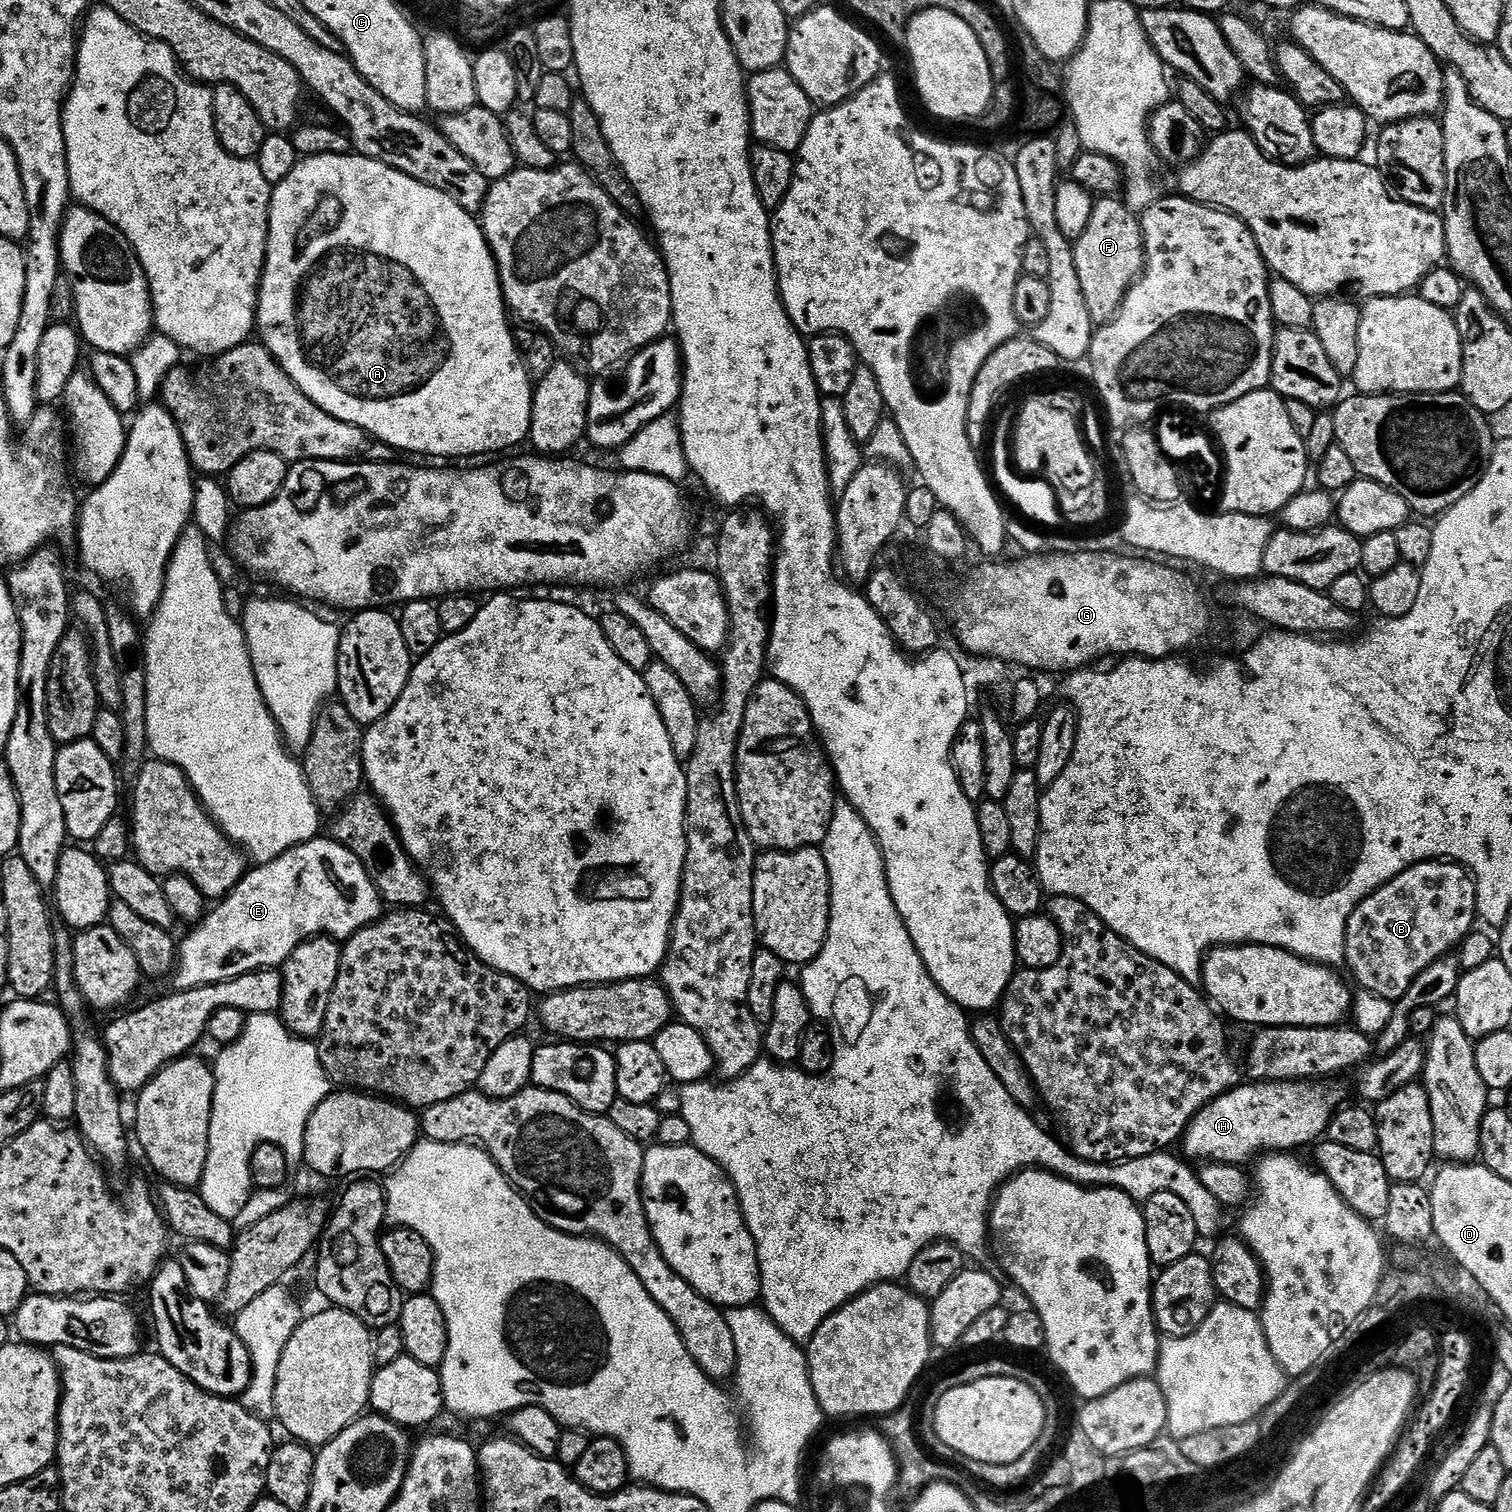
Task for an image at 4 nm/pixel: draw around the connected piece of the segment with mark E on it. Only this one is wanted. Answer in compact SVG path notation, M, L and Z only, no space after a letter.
M315 838L296 845L270 862L256 864L253 872L252 869L245 871L234 891L219 901L213 907L216 909L213 912L211 909L189 931L193 932L184 941L179 941L178 959L170 980L175 991L185 992L198 986L233 980L242 974L279 969L298 945L316 936L330 936L337 942L344 942L358 930L368 928L380 919L380 892L366 874L362 862L358 862L356 855L337 840L322 839Z

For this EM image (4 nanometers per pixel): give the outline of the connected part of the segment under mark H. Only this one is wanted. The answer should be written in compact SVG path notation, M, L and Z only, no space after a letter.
M1310 1080L1241 1082L1214 1098L1188 1123L1182 1137L1183 1155L1192 1162L1244 1166L1261 1153L1289 1153L1315 1145L1342 1104L1339 1090L1328 1084Z

